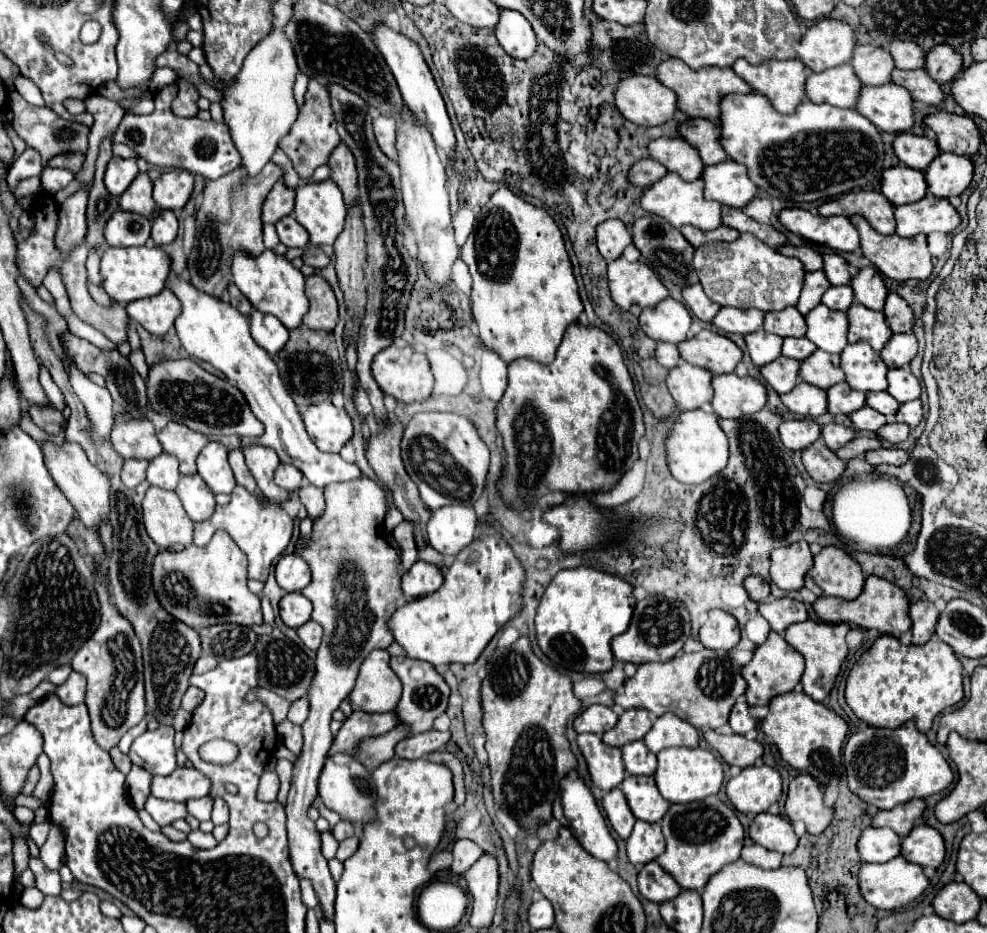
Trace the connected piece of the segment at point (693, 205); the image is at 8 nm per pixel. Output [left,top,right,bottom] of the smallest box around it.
[639,172,721,230]

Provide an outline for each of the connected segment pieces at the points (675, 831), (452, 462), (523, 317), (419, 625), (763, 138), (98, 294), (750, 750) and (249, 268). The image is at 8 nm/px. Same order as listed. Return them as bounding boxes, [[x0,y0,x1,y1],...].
[[657,796,743,892],[401,412,489,510],[463,188,583,364],[387,528,523,666],[719,94,883,202],[89,284,111,306],[703,730,763,768],[233,250,309,330]]

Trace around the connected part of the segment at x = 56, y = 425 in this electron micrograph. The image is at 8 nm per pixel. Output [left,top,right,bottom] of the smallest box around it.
[29,406,63,434]

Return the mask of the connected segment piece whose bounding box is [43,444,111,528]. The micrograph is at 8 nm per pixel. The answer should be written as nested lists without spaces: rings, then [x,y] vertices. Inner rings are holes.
[[[45,444],[43,446],[45,454],[45,464],[63,492],[63,496],[73,504],[79,520],[87,528],[99,528],[105,520],[109,520],[109,490],[111,482],[103,472],[99,472],[85,456],[83,448],[79,444],[65,444],[65,446],[55,446],[55,444]]]

